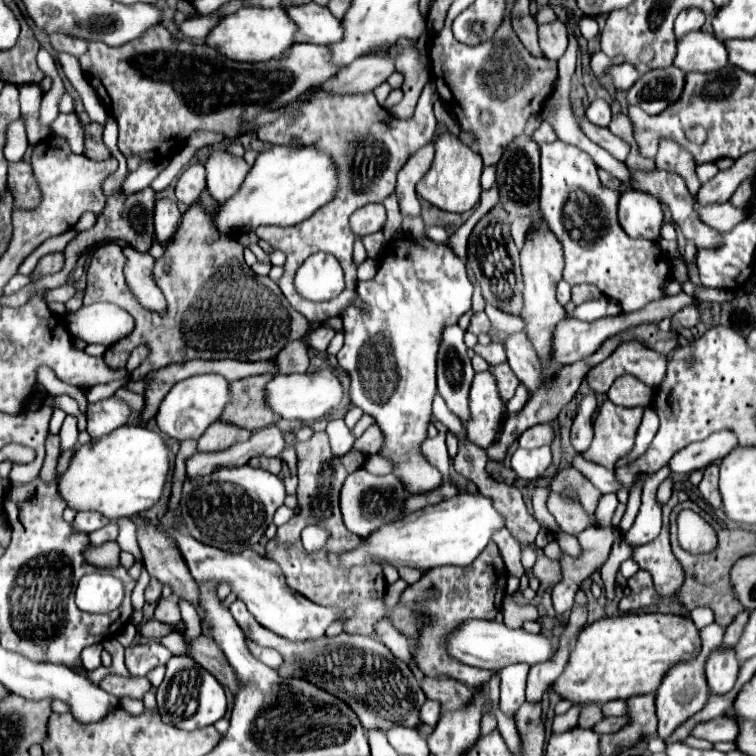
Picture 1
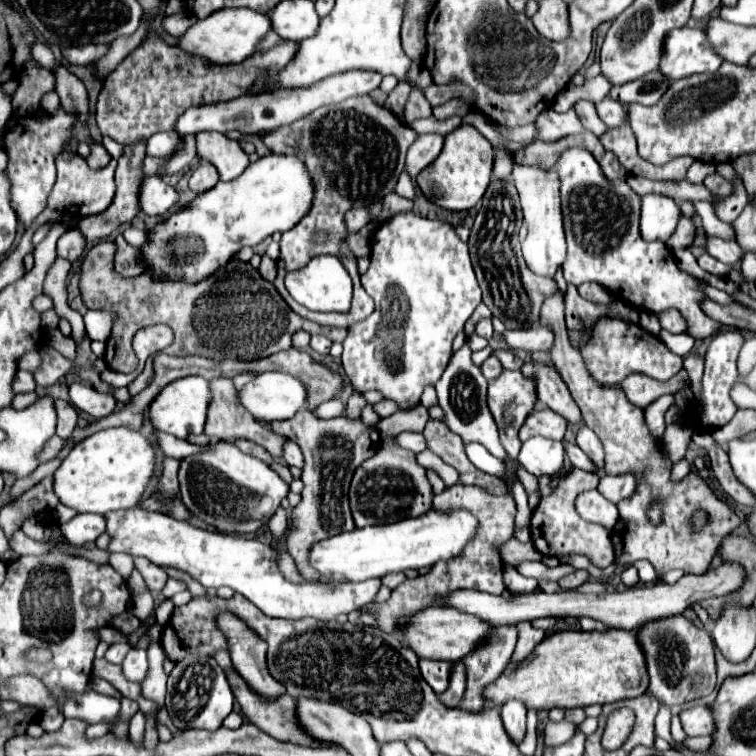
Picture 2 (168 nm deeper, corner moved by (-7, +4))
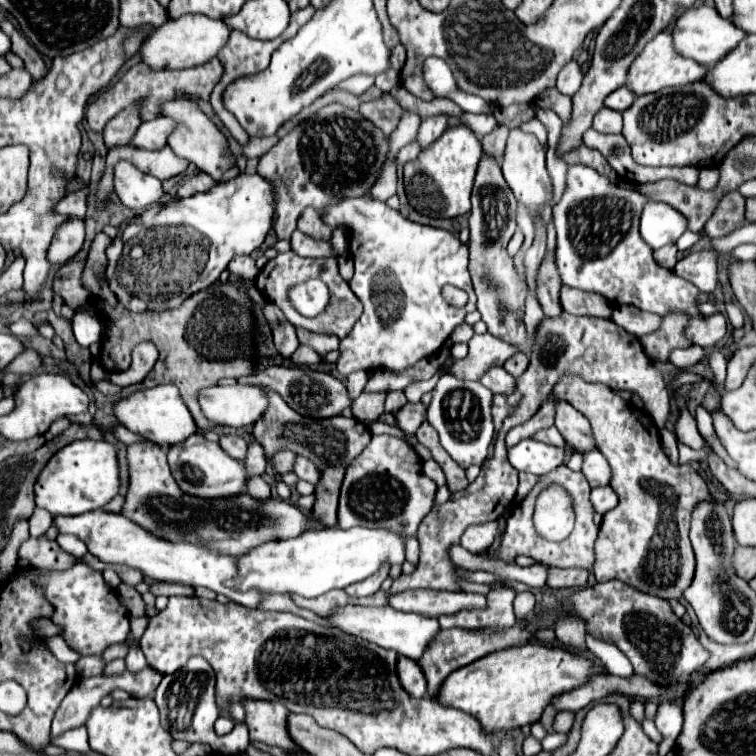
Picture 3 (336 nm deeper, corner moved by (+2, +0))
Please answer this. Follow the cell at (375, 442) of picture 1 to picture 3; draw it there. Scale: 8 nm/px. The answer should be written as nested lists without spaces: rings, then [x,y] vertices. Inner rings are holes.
[[[408,402],[402,410],[396,412],[398,426],[404,432],[416,432],[420,428],[420,424],[424,422],[424,418],[426,418],[426,406],[422,402],[416,402],[416,404]]]

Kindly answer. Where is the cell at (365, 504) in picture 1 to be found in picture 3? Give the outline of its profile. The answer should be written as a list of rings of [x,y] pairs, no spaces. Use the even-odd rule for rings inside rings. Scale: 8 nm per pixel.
[[[390,434],[372,436],[362,454],[346,468],[338,504],[338,526],[390,528],[390,532],[414,536],[422,516],[434,506],[436,488],[436,482],[422,472],[422,458],[406,440]]]

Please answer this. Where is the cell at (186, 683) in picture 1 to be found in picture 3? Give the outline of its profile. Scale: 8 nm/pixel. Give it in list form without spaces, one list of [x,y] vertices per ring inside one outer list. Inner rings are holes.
[[[192,656],[178,672],[162,678],[160,686],[154,692],[154,702],[160,710],[162,728],[166,728],[174,740],[206,742],[206,744],[218,742],[214,722],[220,716],[220,708],[216,706],[214,700],[214,684],[216,684],[214,670],[202,656]]]

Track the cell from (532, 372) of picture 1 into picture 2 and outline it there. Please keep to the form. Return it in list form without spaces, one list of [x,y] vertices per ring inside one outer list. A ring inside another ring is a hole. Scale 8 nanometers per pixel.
[[[537,364],[533,372],[533,380],[537,386],[537,398],[541,404],[549,406],[551,410],[559,412],[567,422],[581,422],[581,412],[571,398],[565,382],[561,380],[559,372],[551,364]]]

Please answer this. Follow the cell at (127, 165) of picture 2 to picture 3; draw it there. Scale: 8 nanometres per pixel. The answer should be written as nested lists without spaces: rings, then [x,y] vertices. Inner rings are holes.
[[[140,104],[124,108],[122,112],[118,112],[118,116],[114,116],[114,120],[108,120],[108,124],[106,124],[106,130],[104,130],[106,146],[112,148],[112,146],[130,144],[130,140],[140,124],[142,124]]]

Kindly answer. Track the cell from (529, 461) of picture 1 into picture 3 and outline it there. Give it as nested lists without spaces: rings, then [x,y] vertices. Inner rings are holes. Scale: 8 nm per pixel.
[[[522,440],[516,446],[508,448],[508,460],[518,472],[540,476],[564,464],[566,448],[554,448],[536,440]]]

